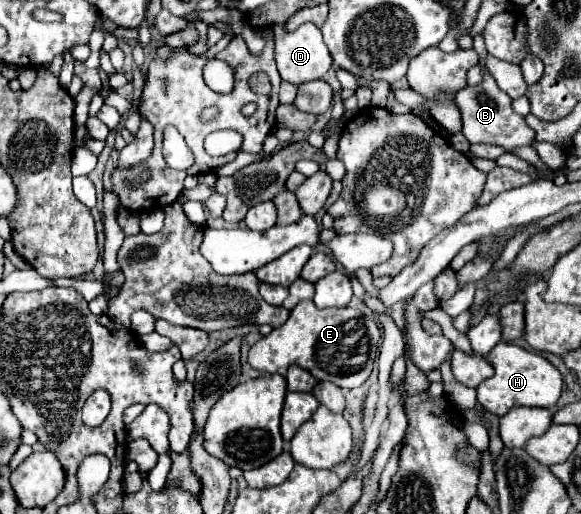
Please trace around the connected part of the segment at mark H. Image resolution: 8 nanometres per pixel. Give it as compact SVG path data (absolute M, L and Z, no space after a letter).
M500 341L488 355L488 361L494 367L494 375L486 381L482 381L476 389L478 393L478 403L502 417L508 413L510 407L516 405L526 405L526 407L542 407L542 409L552 409L558 403L560 391L562 391L562 375L560 371L546 361L542 355L534 353L534 351L526 351L514 343L504 343Z

